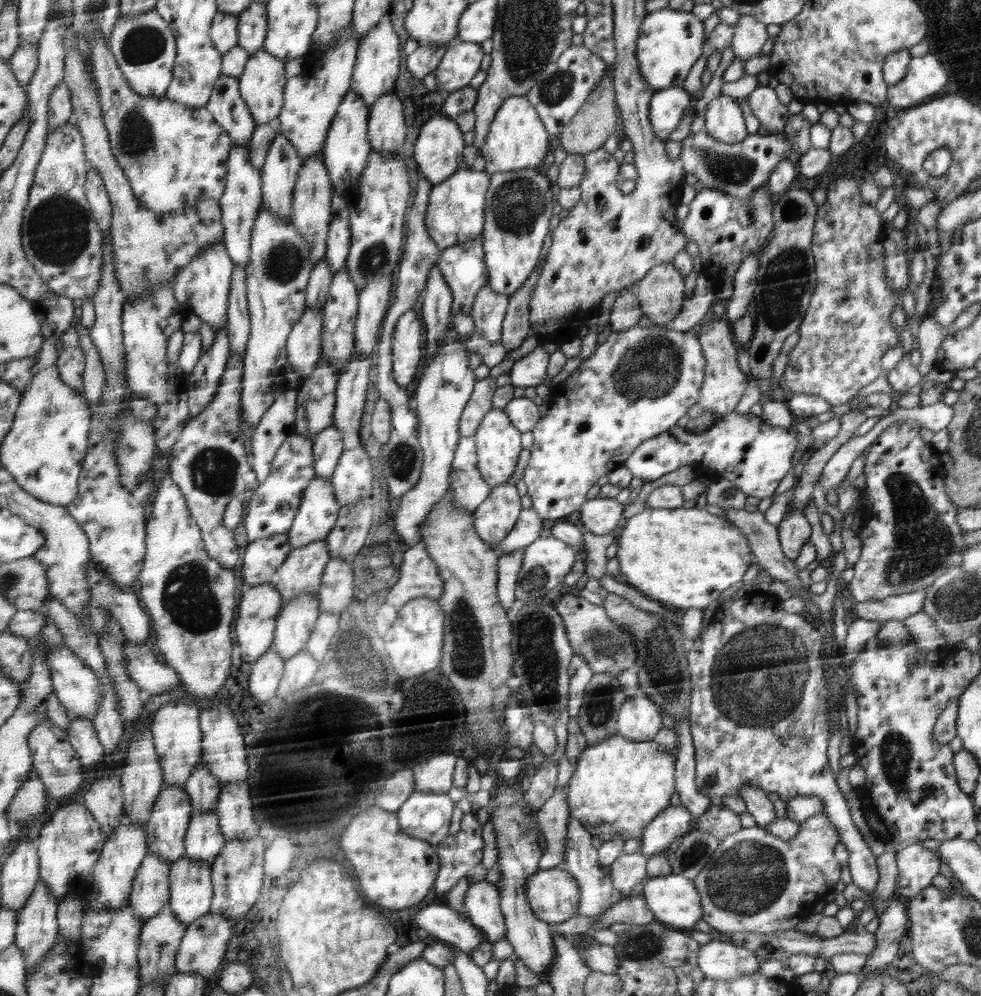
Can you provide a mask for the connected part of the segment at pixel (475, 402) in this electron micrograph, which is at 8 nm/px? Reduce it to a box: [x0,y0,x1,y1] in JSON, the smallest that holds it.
[460,377,497,437]

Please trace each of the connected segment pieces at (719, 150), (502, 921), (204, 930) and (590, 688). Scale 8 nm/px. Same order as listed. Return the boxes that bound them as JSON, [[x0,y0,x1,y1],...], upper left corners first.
[[680,131,792,199],[464,879,506,944],[176,912,236,980],[577,673,628,746]]

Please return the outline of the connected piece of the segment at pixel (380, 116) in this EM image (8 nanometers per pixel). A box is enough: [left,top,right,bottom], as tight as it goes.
[367,91,406,154]

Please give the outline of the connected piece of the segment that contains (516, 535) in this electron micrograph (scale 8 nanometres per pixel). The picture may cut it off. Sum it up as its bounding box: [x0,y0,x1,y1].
[494,507,542,554]

